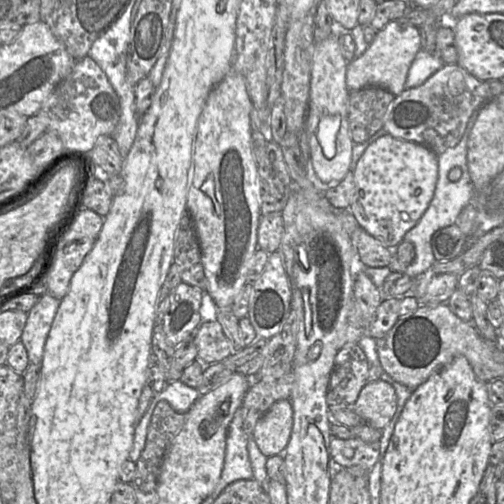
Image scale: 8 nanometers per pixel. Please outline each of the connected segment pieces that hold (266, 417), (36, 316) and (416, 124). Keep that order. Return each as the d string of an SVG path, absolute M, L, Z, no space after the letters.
M290 400L276 401L257 421L251 438L267 458L284 452L291 435L293 409Z
M46 293L27 314L19 342L25 346L31 364L40 365L42 362L44 345L59 304L59 299Z
M444 64L422 85L415 88L407 88L394 97L385 115L383 130L395 138L423 145L436 156L439 156L459 143L472 114L475 111L479 111L492 98L487 82L477 79L458 64Z

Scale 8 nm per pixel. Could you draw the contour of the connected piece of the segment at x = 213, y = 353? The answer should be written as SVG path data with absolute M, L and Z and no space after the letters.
M218 321L201 323L193 334L197 360L204 365L221 362L234 353L233 344L225 336Z

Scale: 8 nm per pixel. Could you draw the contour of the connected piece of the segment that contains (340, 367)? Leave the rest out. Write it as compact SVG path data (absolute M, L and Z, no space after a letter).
M348 343L338 351L326 396L330 414L353 410L361 389L367 383L369 367L358 343Z

